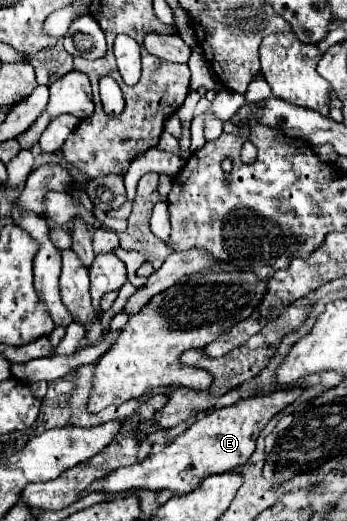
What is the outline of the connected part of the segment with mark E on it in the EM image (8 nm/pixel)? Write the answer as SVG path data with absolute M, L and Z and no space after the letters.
M285 389L275 391L271 395L259 395L249 399L239 399L229 407L215 409L213 413L205 415L203 419L195 421L185 433L181 433L165 451L149 455L137 465L123 467L113 471L103 479L103 491L107 493L129 493L137 489L151 489L151 491L171 491L171 493L189 493L197 489L205 477L235 471L237 467L245 465L255 451L255 443L263 427L287 405L291 405L303 389Z

